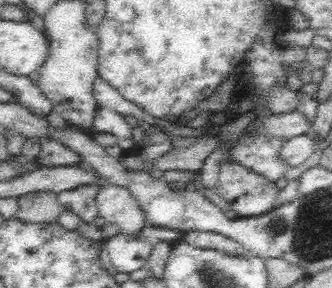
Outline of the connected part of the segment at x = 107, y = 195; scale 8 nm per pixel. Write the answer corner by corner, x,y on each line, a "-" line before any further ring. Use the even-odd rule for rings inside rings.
108,184
99,188
96,199
99,216
103,216
107,224
114,224
119,234
143,237
146,216
130,192

